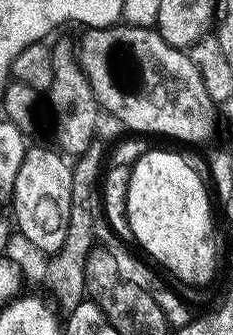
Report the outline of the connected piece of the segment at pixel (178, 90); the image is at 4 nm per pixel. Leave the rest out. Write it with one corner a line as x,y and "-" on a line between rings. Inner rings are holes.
116,24
106,26
105,28
87,28
82,31
79,42
77,41
77,57
79,67
85,72
85,76
89,80
89,84
93,88
95,98
99,102
100,107
104,111
107,110
120,122
123,126
128,126
128,131
134,132
139,136
150,136
149,134
164,134
167,138
176,138
179,142
203,142
215,130
215,110
217,103
209,96
209,92
205,92
205,84
201,80
201,74
197,72
197,68
191,62
190,53
184,52
182,49
173,47
166,43
159,35
155,28
146,26
129,26
126,24

